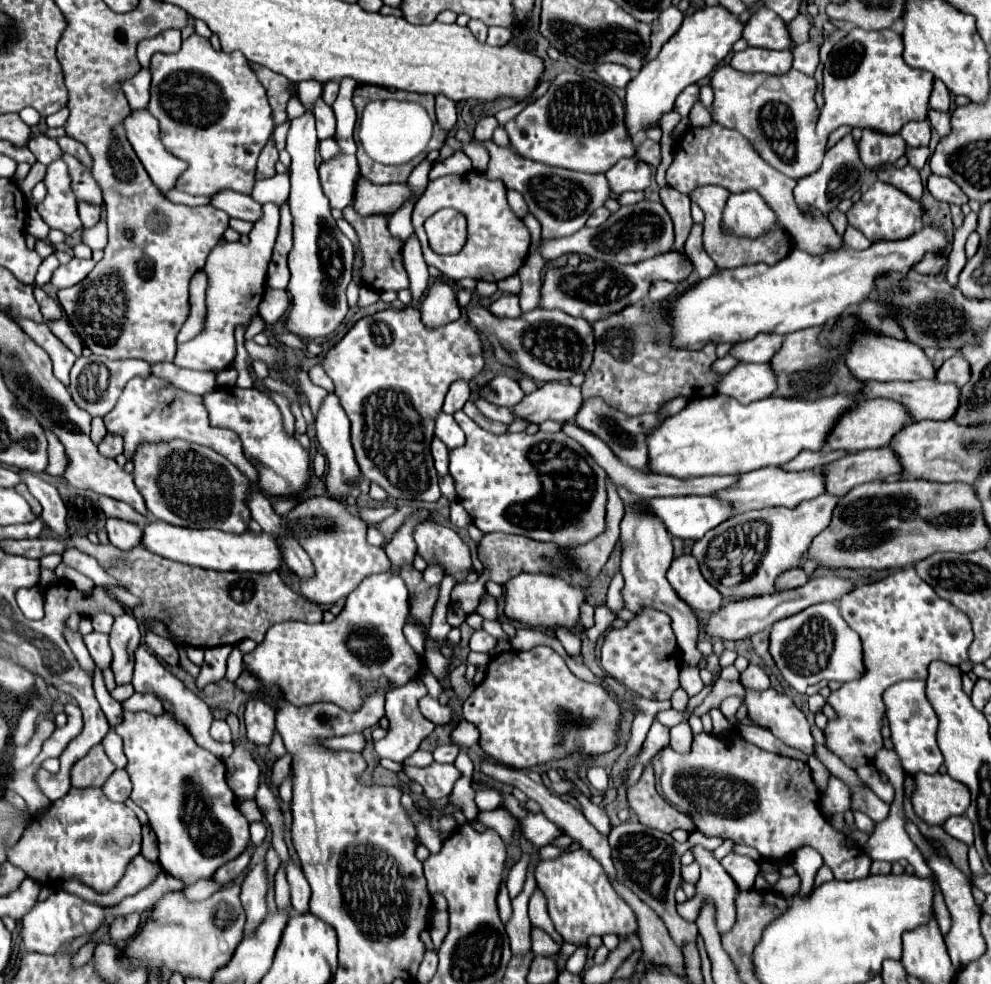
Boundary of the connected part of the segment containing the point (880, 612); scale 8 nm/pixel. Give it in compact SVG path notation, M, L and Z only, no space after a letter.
M912 566L844 594L840 598L840 612L848 626L862 638L866 672L862 678L842 684L842 688L828 696L828 704L838 712L838 720L828 722L824 734L826 748L850 768L858 768L870 764L874 752L882 748L882 692L906 678L926 678L926 668L932 660L962 664L968 660L968 646L974 634L968 616L948 600L936 596Z

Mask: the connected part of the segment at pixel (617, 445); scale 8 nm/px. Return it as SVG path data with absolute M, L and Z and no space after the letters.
M584 400L580 412L576 414L576 424L596 436L600 436L614 452L616 456L620 456L620 460L624 460L628 466L632 468L640 468L640 470L648 470L648 454L646 454L646 440L644 434L654 428L660 422L660 418L656 414L640 414L640 416L628 416L622 412L616 412L614 408L610 408L608 404L604 404L604 400Z

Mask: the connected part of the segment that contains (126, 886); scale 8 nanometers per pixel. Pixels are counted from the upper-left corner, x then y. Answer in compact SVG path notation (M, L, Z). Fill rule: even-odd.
M138 854L132 864L128 866L124 878L116 884L116 888L110 892L110 894L96 894L92 892L88 886L84 886L82 882L78 880L68 880L68 882L62 882L62 888L84 898L84 900L90 900L94 904L100 904L100 906L112 906L112 904L118 904L122 898L126 896L134 896L138 894L140 890L144 890L146 886L150 886L156 876L162 872L160 868L160 862L152 862L148 858L144 858L142 854Z

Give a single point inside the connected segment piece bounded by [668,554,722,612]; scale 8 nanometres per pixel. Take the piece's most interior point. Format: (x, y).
(684, 575)

